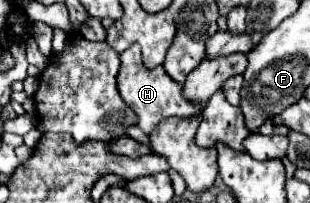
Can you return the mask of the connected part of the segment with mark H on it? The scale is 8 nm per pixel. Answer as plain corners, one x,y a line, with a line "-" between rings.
131,45
123,55
121,55
121,69
117,75
117,87
121,97
125,99
127,107
137,115
137,125
149,135
153,127
167,117
193,117
201,113
201,107
191,103
189,99
183,97
183,85
173,81
163,67
147,69
141,63
141,51
137,45

